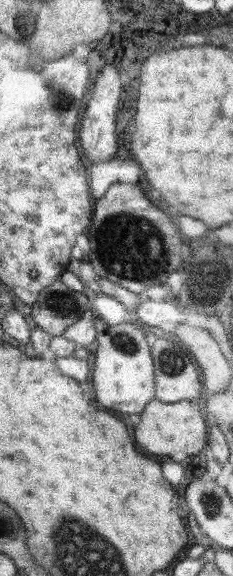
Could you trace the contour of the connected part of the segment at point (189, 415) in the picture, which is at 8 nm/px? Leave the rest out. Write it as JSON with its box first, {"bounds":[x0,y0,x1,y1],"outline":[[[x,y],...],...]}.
{"bounds":[135,402,207,456],"outline":[[[151,402],[151,406],[147,406],[147,410],[143,410],[143,414],[139,416],[139,424],[135,426],[135,442],[139,442],[141,448],[145,448],[149,454],[171,454],[171,452],[185,452],[195,456],[205,440],[207,440],[207,426],[199,414],[199,410],[191,408],[191,404],[195,402],[175,402],[162,403]]]}

